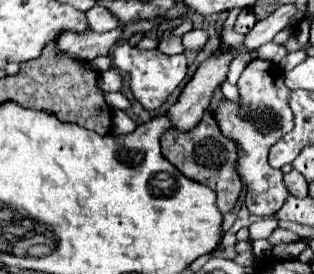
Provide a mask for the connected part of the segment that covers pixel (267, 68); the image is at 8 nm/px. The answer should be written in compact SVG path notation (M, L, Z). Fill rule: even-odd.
M253 59L245 69L243 75L237 81L239 87L239 103L233 103L229 99L221 99L219 107L213 111L213 117L217 125L221 127L221 133L231 139L237 145L237 173L247 183L247 195L245 205L251 215L259 217L271 217L275 215L283 203L287 201L287 189L283 185L283 171L273 169L267 163L267 155L271 145L275 145L285 133L293 129L293 113L289 107L289 87L285 85L283 71L279 65L271 61Z

